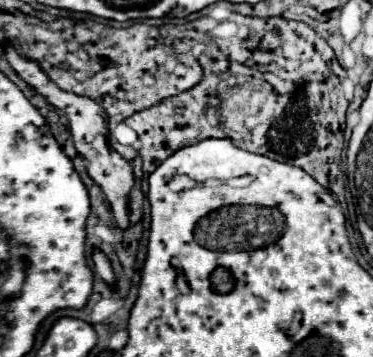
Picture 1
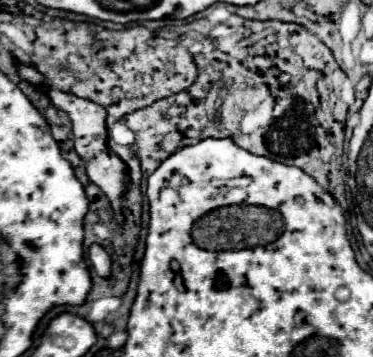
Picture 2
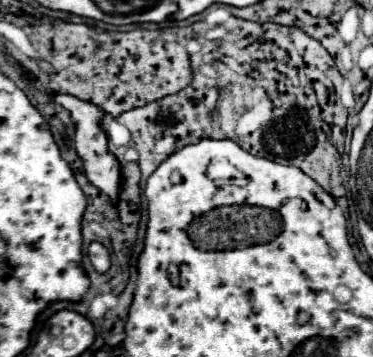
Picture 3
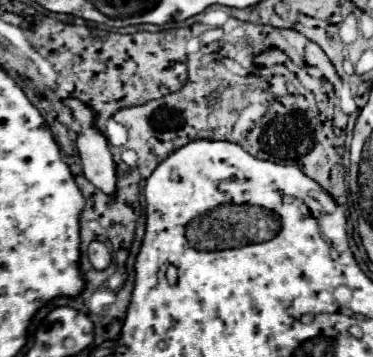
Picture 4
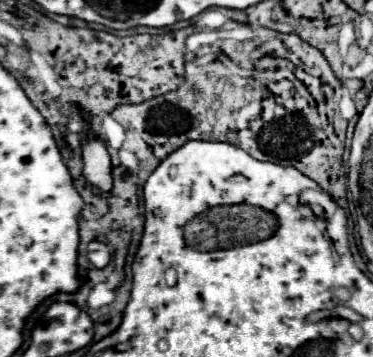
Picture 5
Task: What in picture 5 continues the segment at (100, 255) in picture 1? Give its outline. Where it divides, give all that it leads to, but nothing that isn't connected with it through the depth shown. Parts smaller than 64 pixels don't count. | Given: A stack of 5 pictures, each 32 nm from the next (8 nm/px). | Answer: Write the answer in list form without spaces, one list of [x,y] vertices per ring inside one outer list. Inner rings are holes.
[[[90,242],[88,244],[88,258],[95,268],[102,269],[108,264],[111,254],[104,242]]]

